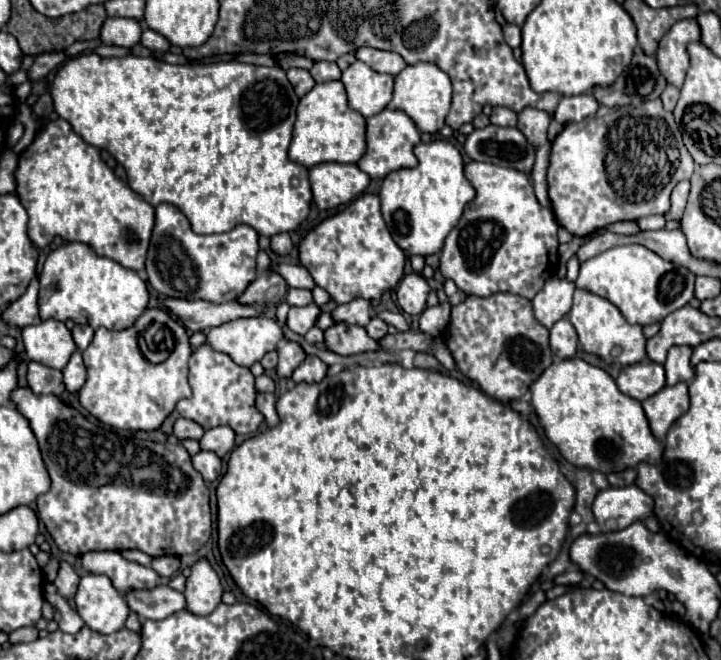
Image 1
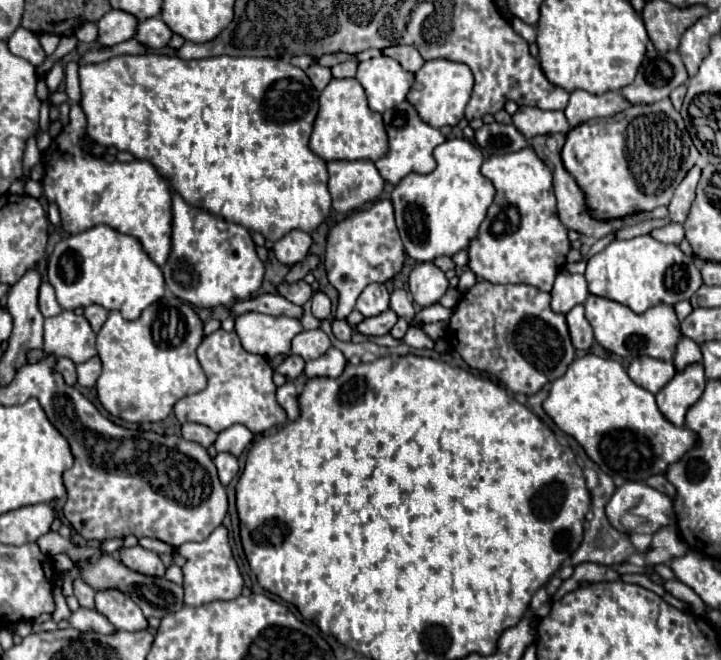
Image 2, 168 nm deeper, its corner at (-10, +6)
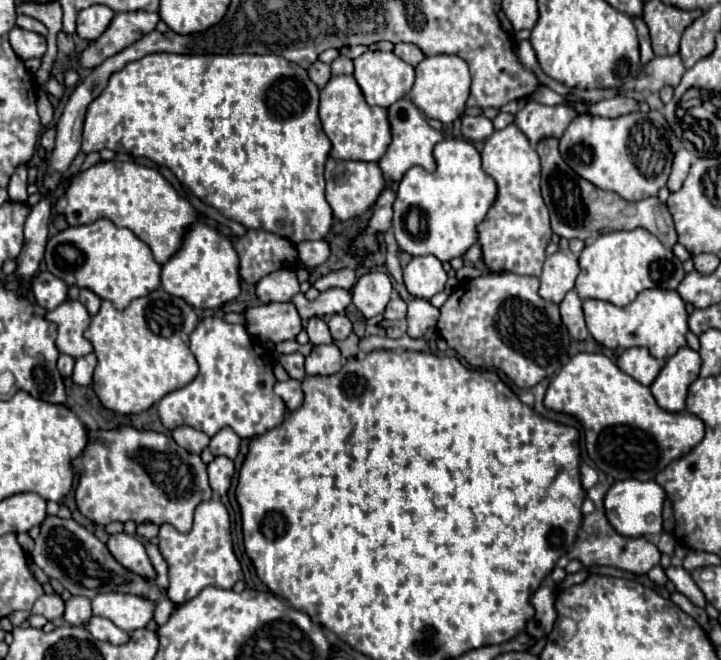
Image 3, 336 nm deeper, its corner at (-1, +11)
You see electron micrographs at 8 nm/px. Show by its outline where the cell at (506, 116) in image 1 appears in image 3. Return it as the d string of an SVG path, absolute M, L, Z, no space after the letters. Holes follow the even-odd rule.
M530 100L516 114L514 124L526 134L532 144L538 144L548 136L560 138L574 116L576 112L572 106L544 106Z

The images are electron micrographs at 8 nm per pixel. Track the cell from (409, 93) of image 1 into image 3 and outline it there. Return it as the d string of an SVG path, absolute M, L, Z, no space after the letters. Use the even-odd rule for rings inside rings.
M436 54L436 56L426 56L416 66L416 80L412 90L408 92L408 98L426 114L426 118L434 118L440 120L442 124L450 124L458 116L462 116L468 94L470 94L468 64L460 56Z

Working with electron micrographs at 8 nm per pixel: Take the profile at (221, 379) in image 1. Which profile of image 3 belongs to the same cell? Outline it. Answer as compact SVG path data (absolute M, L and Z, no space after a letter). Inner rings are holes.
M214 316L204 318L196 326L196 330L190 334L190 350L200 366L198 376L188 386L174 390L172 394L166 394L158 402L160 420L168 430L174 430L174 428L186 424L186 426L206 432L208 436L214 436L224 426L230 426L236 430L236 434L240 438L254 438L254 436L260 436L266 430L272 430L278 424L282 424L286 408L284 408L284 402L272 390L272 386L276 382L276 378L272 374L272 358L270 358L268 350L256 338L252 338L242 324L228 324L222 318L214 318Z

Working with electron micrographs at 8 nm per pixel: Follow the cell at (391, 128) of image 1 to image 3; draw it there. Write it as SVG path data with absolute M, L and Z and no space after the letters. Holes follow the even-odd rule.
M402 98L388 108L388 122L390 122L390 130L392 130L392 144L388 146L388 152L378 162L378 166L384 174L384 180L390 182L392 186L396 186L400 182L400 178L404 176L404 172L410 170L412 166L422 166L424 170L434 172L436 162L432 156L432 148L434 148L434 144L438 144L444 138L442 132L434 130L426 122L424 114L408 98Z

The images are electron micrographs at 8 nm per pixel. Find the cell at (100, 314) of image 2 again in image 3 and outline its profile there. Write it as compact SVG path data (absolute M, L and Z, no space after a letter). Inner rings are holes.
M80 290L80 298L78 300L86 306L86 310L88 310L90 316L96 316L98 314L102 300L92 290Z

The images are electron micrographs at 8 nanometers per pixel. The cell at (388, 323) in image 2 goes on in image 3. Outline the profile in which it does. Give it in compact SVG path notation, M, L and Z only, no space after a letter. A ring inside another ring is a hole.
M398 296L392 298L382 316L384 316L384 320L402 320L406 316L406 302L402 298L398 298Z

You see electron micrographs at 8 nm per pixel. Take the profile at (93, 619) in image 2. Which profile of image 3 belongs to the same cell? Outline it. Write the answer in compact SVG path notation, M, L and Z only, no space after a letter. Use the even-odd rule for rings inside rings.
M90 616L90 620L84 624L86 630L96 638L96 640L104 640L104 642L112 642L112 644L124 644L128 642L128 632L120 630L114 622L110 622L108 618L102 616Z

